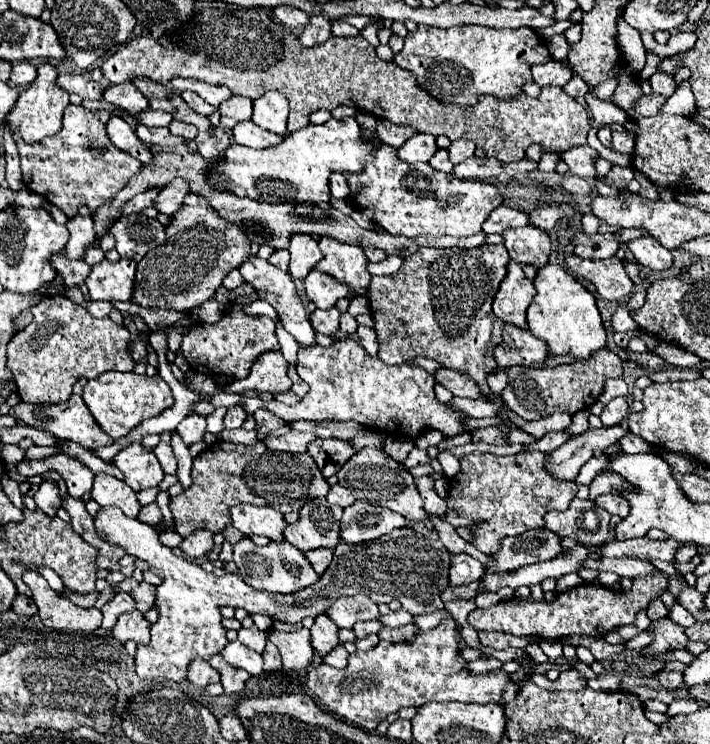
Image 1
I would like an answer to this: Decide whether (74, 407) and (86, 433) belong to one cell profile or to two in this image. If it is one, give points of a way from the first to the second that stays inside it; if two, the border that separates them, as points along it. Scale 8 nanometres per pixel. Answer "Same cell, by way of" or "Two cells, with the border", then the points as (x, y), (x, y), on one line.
Same cell, by way of (78, 421)

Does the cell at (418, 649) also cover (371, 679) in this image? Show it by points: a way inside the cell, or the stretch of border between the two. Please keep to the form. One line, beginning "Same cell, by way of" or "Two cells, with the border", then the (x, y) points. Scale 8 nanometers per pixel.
Same cell, by way of (392, 657)

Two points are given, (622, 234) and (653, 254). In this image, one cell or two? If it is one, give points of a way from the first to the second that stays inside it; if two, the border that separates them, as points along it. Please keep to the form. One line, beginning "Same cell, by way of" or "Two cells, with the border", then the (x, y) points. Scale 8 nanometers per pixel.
Two cells, with the border (627, 244), (629, 242), (632, 242), (634, 239), (649, 236)

